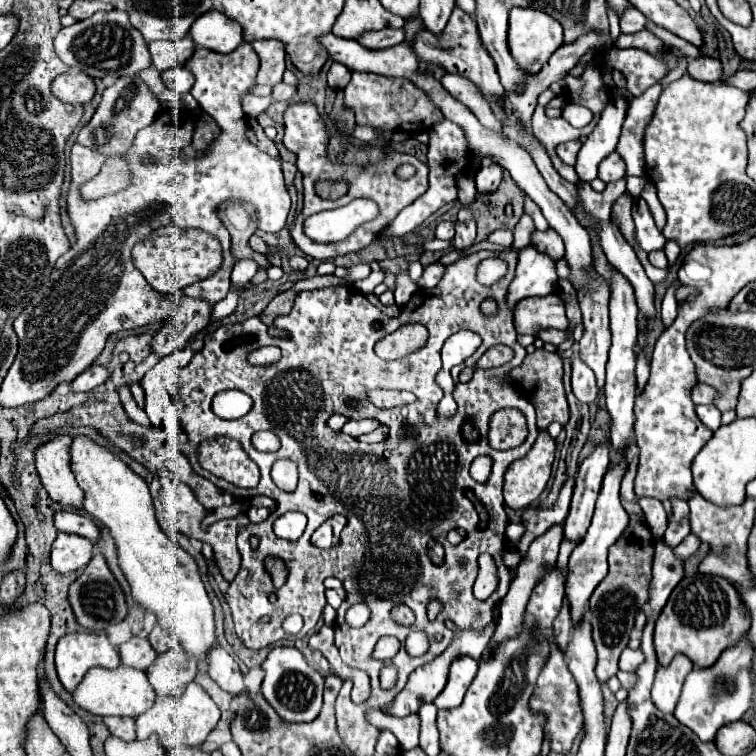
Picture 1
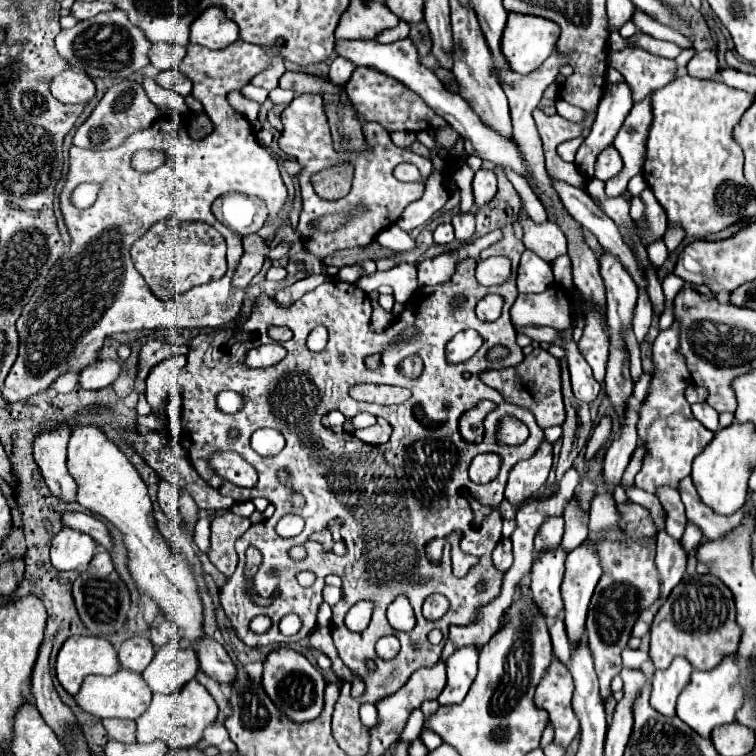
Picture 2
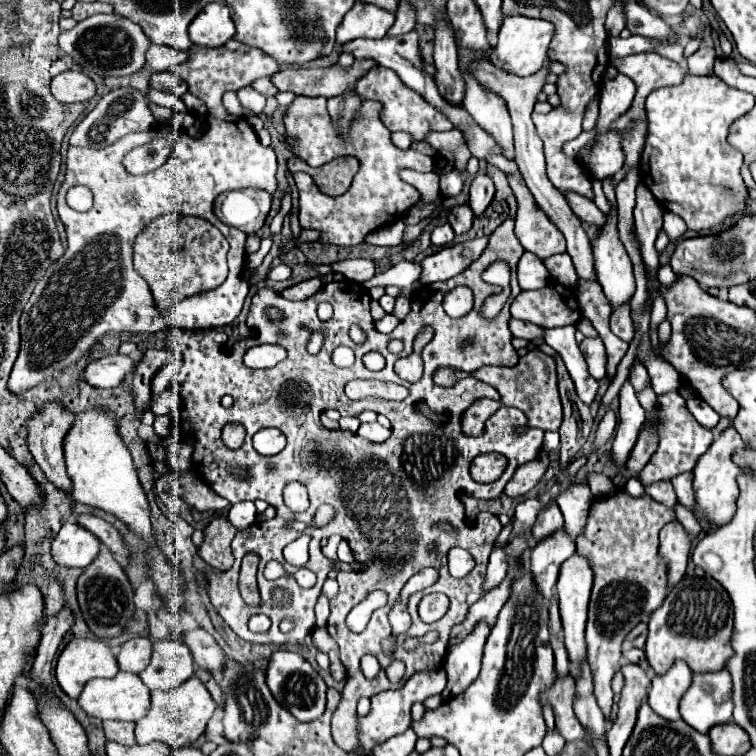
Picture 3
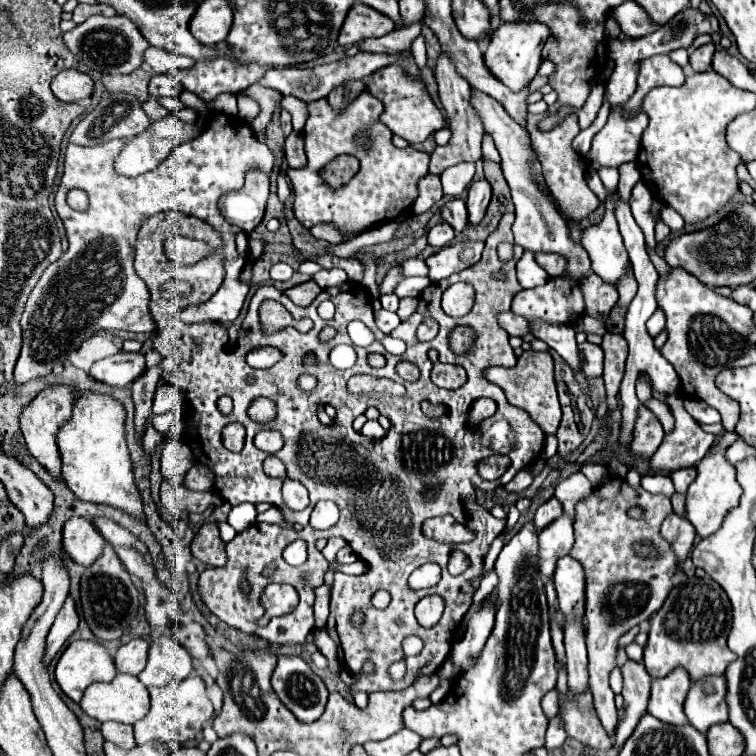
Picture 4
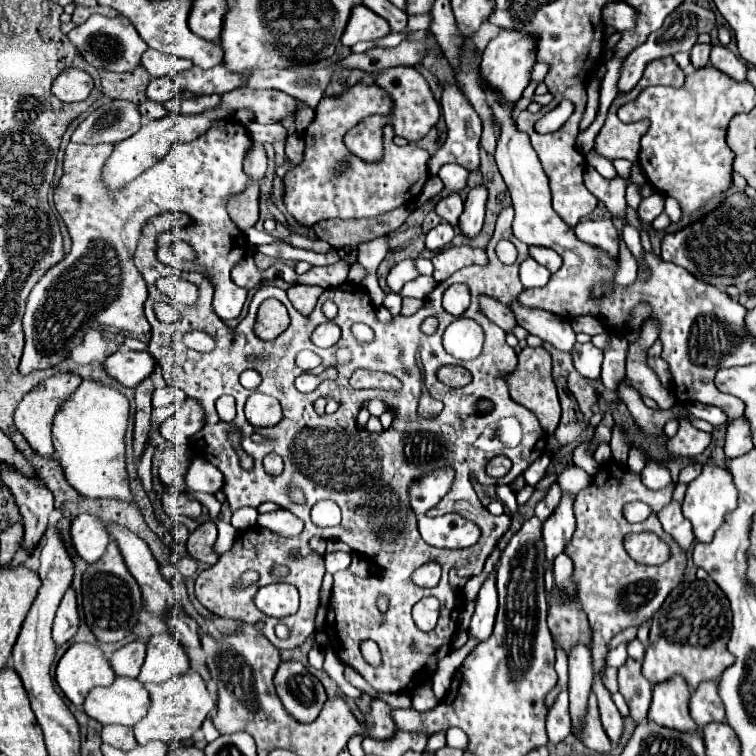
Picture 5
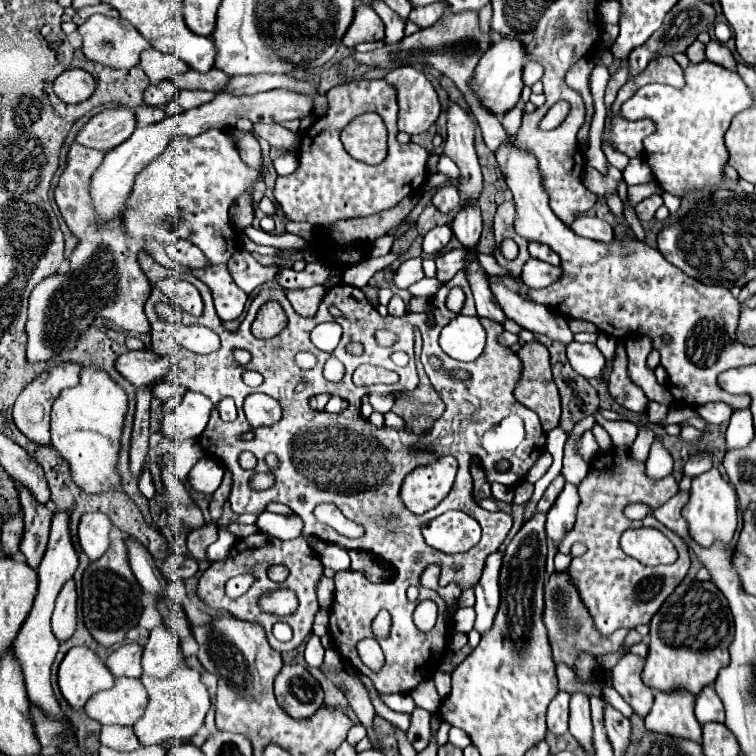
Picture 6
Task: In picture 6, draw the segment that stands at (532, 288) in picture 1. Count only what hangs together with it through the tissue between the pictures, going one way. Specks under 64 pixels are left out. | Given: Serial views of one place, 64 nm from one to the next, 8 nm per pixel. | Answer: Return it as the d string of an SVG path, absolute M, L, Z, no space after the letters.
M530 258L522 268L522 282L528 288L546 288L556 282L560 276L560 268L554 268L542 260Z

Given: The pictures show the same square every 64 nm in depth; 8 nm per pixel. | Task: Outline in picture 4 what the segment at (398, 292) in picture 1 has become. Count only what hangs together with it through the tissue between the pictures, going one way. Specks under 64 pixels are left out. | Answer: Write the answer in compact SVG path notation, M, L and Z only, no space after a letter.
M410 258L410 260L404 260L400 264L402 268L402 276L404 278L412 278L412 276L426 276L428 268L426 268L426 262L420 260L420 258Z

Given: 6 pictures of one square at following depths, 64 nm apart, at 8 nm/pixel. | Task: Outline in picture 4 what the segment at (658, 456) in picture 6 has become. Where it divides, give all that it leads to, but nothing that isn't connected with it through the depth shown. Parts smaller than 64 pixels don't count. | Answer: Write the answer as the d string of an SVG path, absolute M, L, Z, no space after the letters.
M664 474L642 476L642 488L650 494L662 494L662 496L672 496L674 494L674 484L672 484L670 476L664 476Z

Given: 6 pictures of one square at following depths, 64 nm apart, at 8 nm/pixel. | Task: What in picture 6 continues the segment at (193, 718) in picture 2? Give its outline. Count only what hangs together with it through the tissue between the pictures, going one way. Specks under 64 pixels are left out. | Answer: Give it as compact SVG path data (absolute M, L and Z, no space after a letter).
M182 664L180 668L176 668L176 672L172 672L164 680L142 676L142 684L148 690L150 698L144 716L134 726L134 732L142 744L164 744L170 740L186 740L200 730L212 702L208 688L202 684L200 674L196 670Z

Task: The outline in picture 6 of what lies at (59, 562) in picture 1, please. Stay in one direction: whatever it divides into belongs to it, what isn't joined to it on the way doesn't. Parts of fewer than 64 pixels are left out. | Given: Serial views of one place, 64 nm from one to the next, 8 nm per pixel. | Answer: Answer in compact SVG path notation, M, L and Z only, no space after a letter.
M94 512L94 514L84 514L78 524L78 544L84 550L84 554L90 558L90 562L98 560L108 544L110 544L110 528L112 522L106 514Z

